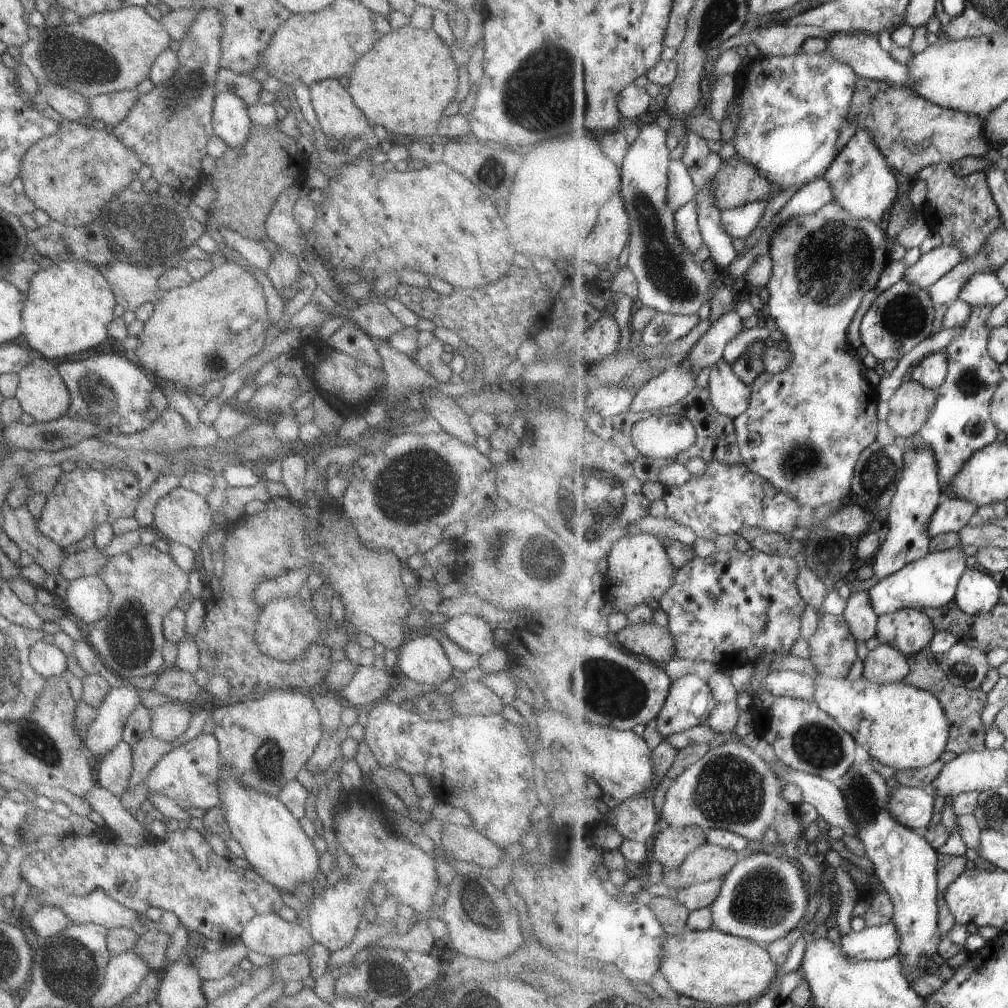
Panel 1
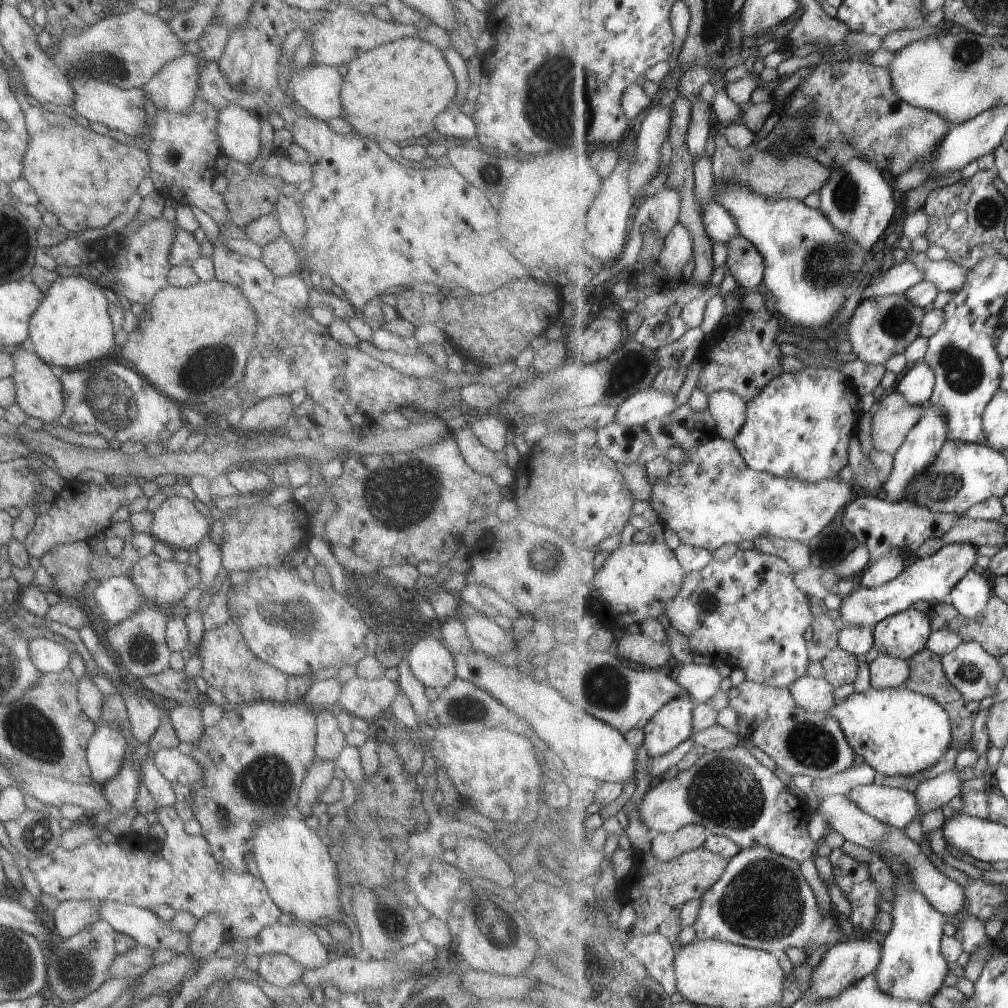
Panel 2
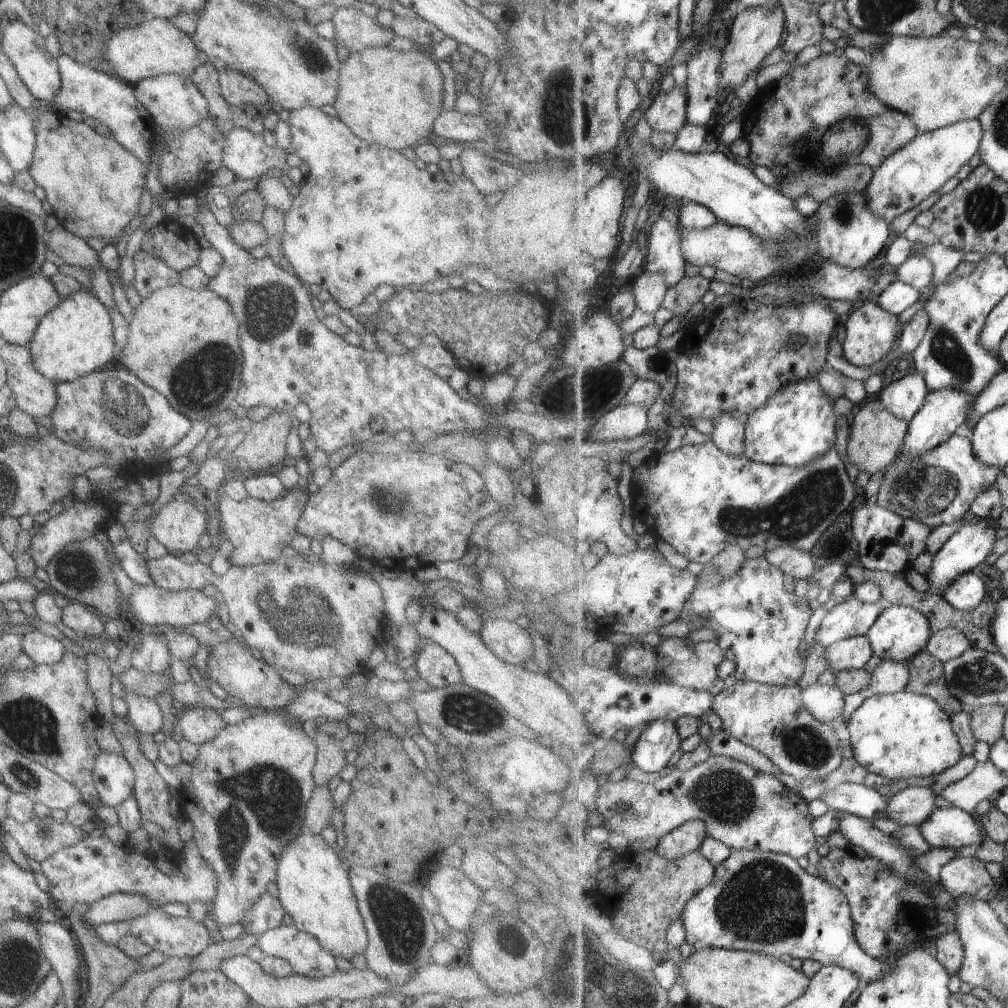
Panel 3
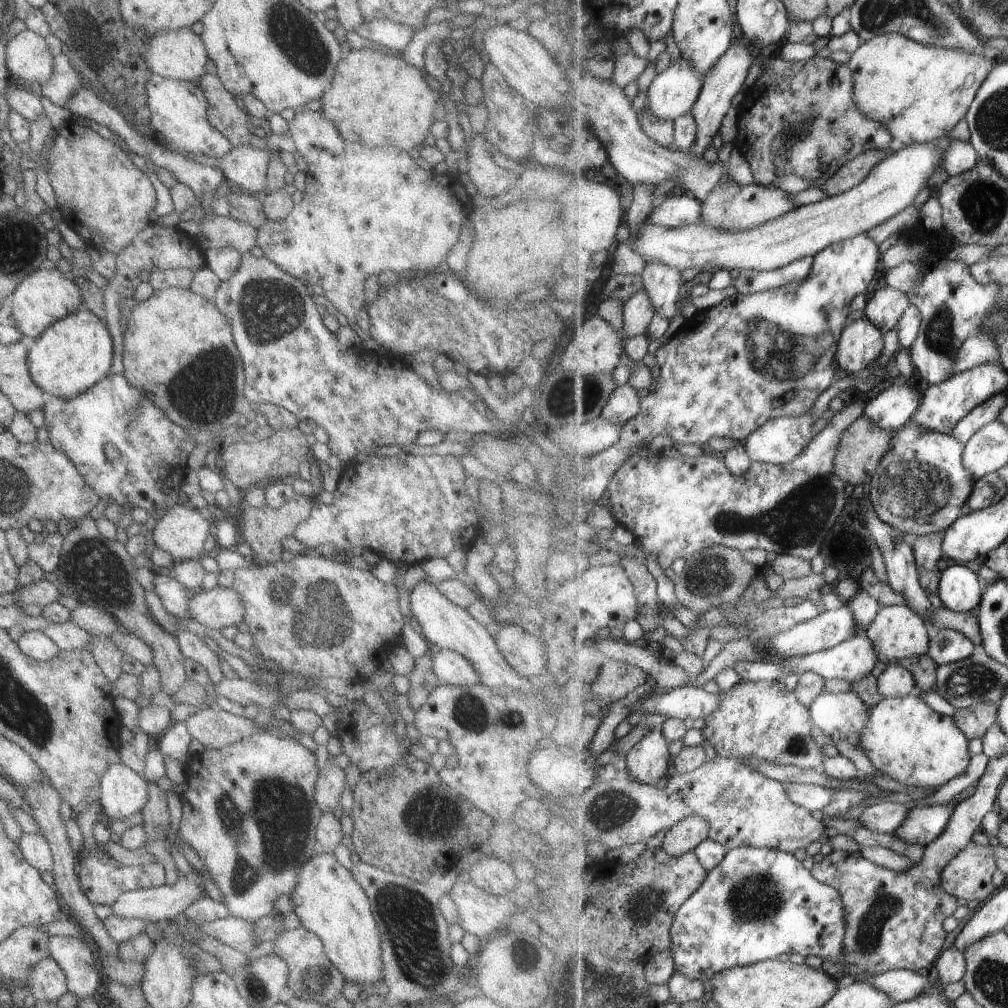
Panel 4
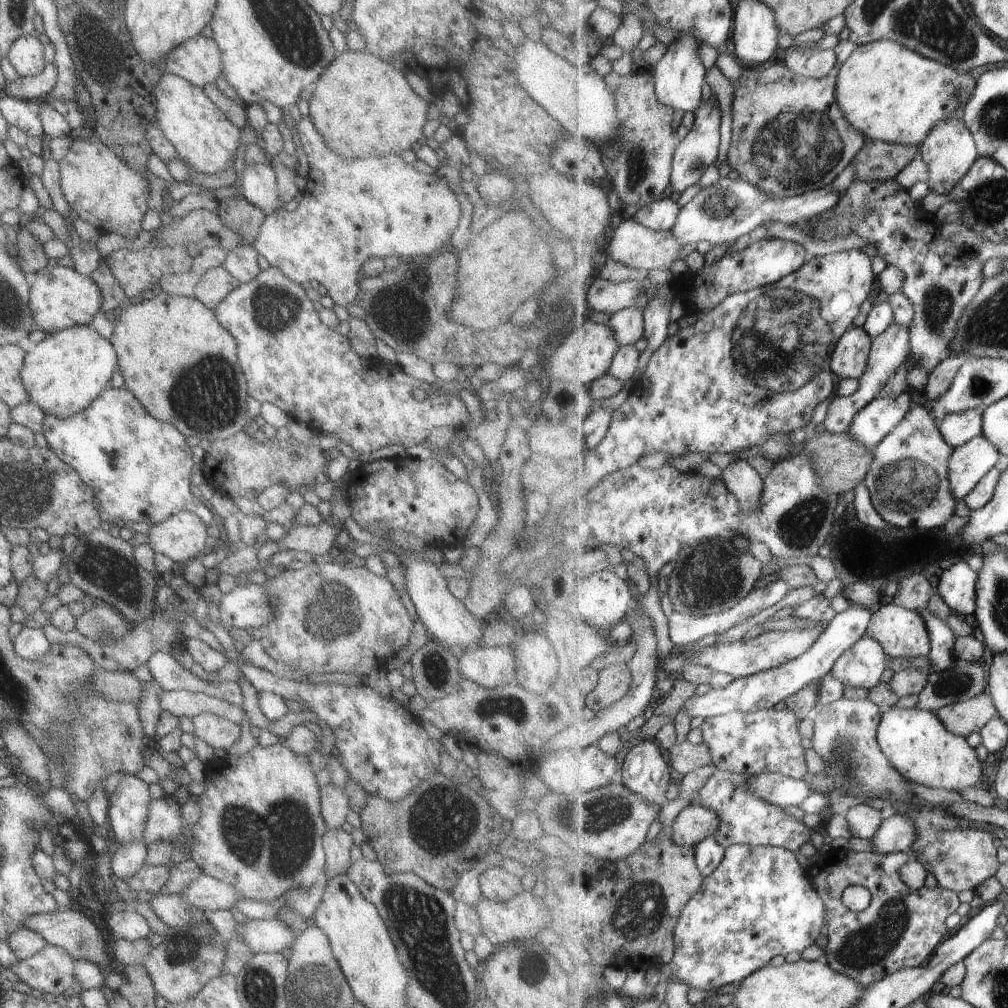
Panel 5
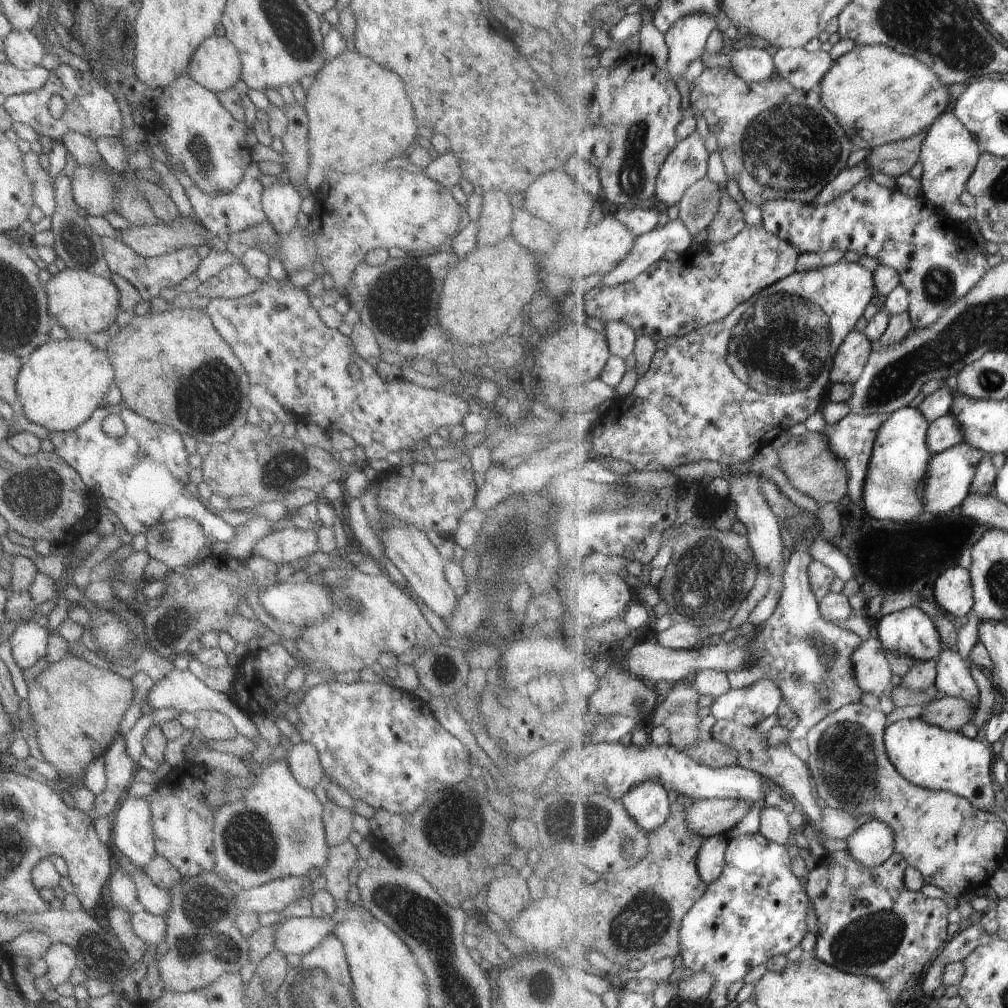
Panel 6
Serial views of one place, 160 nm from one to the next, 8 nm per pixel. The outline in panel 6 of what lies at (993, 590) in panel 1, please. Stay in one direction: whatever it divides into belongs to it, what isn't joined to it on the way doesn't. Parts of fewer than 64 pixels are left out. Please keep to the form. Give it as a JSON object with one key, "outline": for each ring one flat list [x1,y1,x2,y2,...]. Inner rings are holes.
{"outline":[[955,564,943,571,935,582,933,595,946,613,969,617,974,610,974,584,970,570]]}

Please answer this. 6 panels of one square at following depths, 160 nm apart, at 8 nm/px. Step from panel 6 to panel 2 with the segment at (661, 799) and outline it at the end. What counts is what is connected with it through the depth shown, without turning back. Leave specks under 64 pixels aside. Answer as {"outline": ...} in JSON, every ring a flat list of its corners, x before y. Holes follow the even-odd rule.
{"outline":[[686,691,686,694,683,697,679,697,678,700,676,699,675,701,667,703,653,718,651,718,650,724,643,728,643,744,649,758,662,757,663,755,670,753,676,746,679,746,688,738,691,738,691,735,695,733,693,728,693,711,699,705,700,702,687,694]]}

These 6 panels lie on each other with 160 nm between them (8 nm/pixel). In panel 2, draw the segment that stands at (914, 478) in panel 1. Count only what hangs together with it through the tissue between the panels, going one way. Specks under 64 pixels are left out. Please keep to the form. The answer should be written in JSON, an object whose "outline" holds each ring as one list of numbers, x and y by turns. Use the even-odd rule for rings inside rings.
{"outline":[[931,402,923,404,922,407,924,408,922,420,911,429,903,446,893,456,893,469,883,486,883,496,888,498,890,502,906,500,904,494,910,487,911,482,920,474,925,473,935,462,944,447,945,441,949,439,950,426,948,425,946,412],[893,549,889,556,883,557,867,567,858,577,859,586,872,589,891,582,906,569,903,560,909,555,898,549]]}

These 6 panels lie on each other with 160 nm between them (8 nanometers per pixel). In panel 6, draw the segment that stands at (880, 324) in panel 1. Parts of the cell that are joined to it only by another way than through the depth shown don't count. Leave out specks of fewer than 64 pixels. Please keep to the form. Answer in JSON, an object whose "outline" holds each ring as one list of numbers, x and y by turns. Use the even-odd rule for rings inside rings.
{"outline":[[852,331,835,356,831,381,853,385,863,375,874,350,875,344,870,342,864,332]]}

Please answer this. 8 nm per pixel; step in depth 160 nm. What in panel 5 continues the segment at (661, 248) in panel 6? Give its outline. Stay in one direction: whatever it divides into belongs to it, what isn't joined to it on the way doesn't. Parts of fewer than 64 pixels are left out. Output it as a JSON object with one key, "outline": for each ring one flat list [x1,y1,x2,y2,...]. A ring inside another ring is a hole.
{"outline":[[719,178,715,184,698,193,691,202,683,206,683,212,679,214,679,222,673,226,673,234,683,242,683,244,697,244,697,242,707,241,711,245,729,244,732,246,737,238,745,234,751,234,759,226,771,224,771,222,781,222,789,226,797,222,811,220,830,210,839,203,841,196,833,188,833,183,823,189,818,189,800,196,785,196,785,198,775,198,769,196,769,192,759,190,757,186,740,180,731,178]]}

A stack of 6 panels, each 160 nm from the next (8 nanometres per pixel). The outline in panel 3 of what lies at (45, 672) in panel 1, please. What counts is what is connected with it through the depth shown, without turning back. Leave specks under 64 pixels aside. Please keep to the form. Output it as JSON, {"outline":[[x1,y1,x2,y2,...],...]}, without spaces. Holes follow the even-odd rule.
{"outline":[[25,629,20,642,21,653,25,653,35,665,50,665,57,662,65,651,65,648,51,634]]}

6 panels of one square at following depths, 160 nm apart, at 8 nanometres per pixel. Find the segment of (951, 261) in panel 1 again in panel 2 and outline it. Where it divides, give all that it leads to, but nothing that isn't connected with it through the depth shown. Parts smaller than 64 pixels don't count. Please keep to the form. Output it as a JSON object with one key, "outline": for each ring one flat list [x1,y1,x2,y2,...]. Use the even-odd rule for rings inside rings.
{"outline":[[913,261,897,263,887,271,873,275,870,283,862,290,860,302,875,297,904,294,923,280,924,272]]}

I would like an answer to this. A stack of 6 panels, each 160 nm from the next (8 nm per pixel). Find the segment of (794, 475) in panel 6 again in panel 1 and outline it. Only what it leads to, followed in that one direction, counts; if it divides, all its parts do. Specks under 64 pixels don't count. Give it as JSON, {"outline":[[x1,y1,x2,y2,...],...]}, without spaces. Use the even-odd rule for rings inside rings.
{"outline":[[911,379,888,400,890,415,887,424,896,436,907,440,914,437,926,425,931,411,936,405,938,392,925,388]]}

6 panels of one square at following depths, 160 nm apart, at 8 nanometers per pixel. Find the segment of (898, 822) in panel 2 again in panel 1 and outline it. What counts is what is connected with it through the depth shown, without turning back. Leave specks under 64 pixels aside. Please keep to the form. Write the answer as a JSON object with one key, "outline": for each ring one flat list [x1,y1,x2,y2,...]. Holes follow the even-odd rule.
{"outline":[[895,787,889,797,888,807,895,820,916,832,924,832,935,814,935,798,917,787]]}

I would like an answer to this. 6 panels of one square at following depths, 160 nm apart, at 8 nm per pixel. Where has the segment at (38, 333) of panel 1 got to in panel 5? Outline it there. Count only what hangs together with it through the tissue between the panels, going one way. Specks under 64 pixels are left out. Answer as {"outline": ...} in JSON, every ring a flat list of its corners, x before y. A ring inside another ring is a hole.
{"outline":[[75,324,47,333,25,354,21,372,21,385,27,399,41,412,57,418,69,418,83,410,110,382,116,364,116,353,108,340,93,330,90,324]]}

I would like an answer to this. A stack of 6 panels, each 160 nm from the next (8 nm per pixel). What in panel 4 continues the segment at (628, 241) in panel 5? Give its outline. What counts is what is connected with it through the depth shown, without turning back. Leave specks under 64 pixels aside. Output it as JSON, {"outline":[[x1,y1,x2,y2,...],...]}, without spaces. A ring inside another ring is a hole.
{"outline":[[943,136,931,143,906,147,896,145,896,153,880,162,859,186,825,200,797,207,755,229,727,232,699,223,672,229,645,222,632,239,631,246,647,264,663,263,680,271,691,267,707,268,707,263,713,268,724,267,727,270,778,269,796,260,815,256,828,246,869,232,871,228,903,212,913,204,917,194,928,186,934,170,942,166,943,153,946,153,950,140,948,136]]}

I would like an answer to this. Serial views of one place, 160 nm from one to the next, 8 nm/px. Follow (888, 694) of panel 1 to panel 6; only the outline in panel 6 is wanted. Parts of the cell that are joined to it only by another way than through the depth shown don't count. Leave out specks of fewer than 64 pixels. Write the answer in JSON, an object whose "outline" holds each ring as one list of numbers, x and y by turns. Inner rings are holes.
{"outline":[[921,717,888,725,884,742,891,762,916,786,957,794,979,809,1003,810,997,800,997,786,993,780,995,748,989,748,981,740,967,738,961,732,932,726]]}

